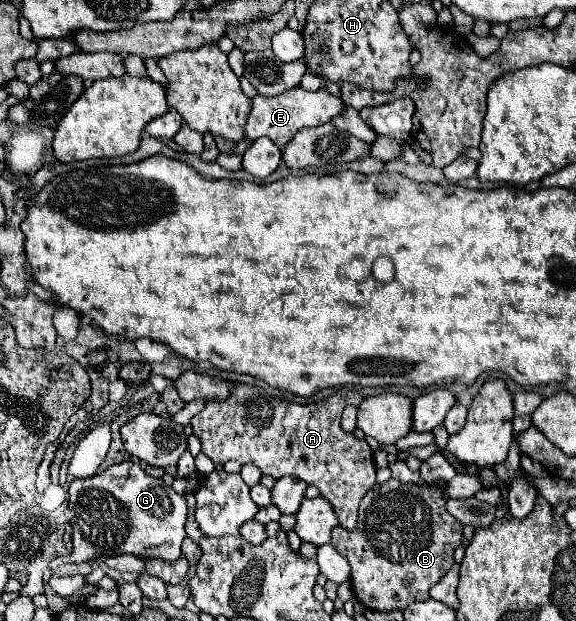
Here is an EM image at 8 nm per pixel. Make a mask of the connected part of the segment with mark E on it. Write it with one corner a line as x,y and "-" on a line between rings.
293,87
277,97
263,97
255,95
251,99
251,113
245,123
245,135
249,141
255,141
259,137
269,137
275,141
279,149
283,149
293,135
303,127
317,127
327,123
331,117
339,115
345,109
343,101
339,97
333,97
327,89
319,91
305,91
301,87

